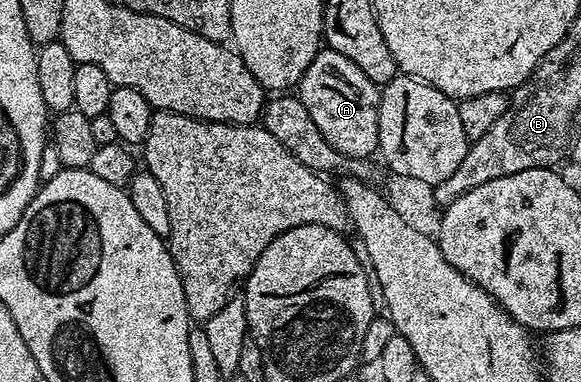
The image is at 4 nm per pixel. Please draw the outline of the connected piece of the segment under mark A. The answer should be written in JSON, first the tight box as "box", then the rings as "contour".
{"box":[297,47,380,158],"contour":[[[323,47],[309,63],[305,75],[297,86],[297,96],[305,103],[305,111],[313,115],[317,131],[325,135],[337,152],[347,157],[370,158],[379,148],[379,99],[380,86],[374,85],[345,55]]]}

